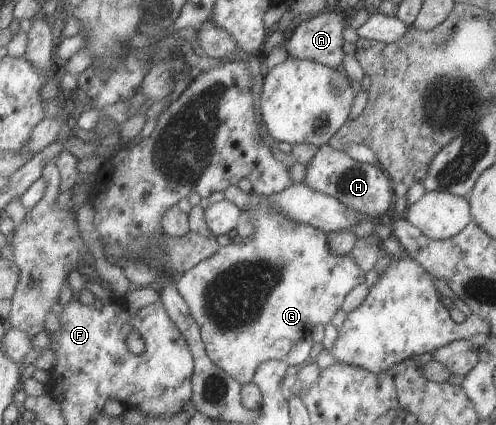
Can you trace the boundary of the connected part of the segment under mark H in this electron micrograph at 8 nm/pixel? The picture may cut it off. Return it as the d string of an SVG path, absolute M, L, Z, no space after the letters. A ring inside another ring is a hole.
M328 144L319 147L317 154L311 158L305 170L303 184L309 186L311 190L339 200L347 208L351 208L359 214L365 214L371 219L378 217L385 220L394 203L389 180L378 166L356 162L345 152L334 150Z

